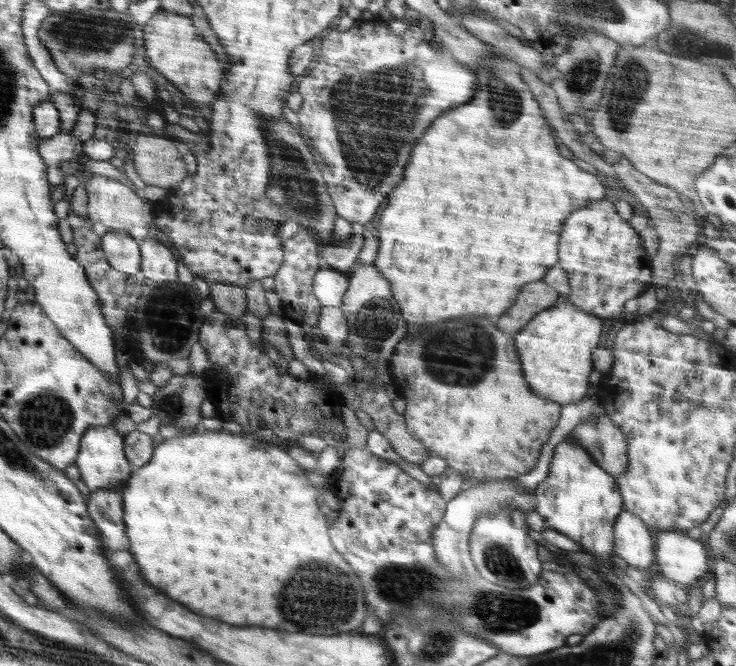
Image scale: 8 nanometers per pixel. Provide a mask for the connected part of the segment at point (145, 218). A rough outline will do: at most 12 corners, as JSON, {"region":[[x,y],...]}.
{"region":[[88,177],[88,222],[149,236],[155,204],[128,181]]}

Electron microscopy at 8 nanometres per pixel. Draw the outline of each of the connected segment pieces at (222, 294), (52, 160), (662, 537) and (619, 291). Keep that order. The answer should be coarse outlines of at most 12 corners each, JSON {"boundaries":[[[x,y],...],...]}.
{"boundaries":[[[209,286],[218,311],[238,321],[247,311],[245,289]],[[71,131],[44,138],[40,156],[48,166],[82,155]],[[682,529],[658,531],[656,567],[686,587],[711,571],[707,546]],[[605,199],[570,214],[567,299],[603,319],[648,289],[639,232]]]}

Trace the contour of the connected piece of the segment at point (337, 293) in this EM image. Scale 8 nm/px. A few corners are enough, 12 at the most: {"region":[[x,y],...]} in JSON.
{"region":[[323,265],[313,280],[320,304],[341,307],[349,273]]}

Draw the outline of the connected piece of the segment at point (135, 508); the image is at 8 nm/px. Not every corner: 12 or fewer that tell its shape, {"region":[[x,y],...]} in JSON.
{"region":[[201,428],[130,475],[142,576],[236,626],[359,632],[317,488]]}

